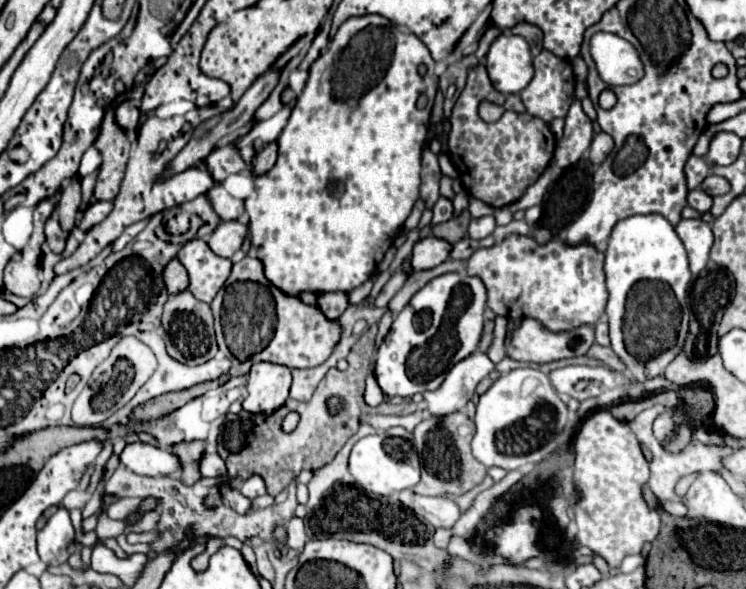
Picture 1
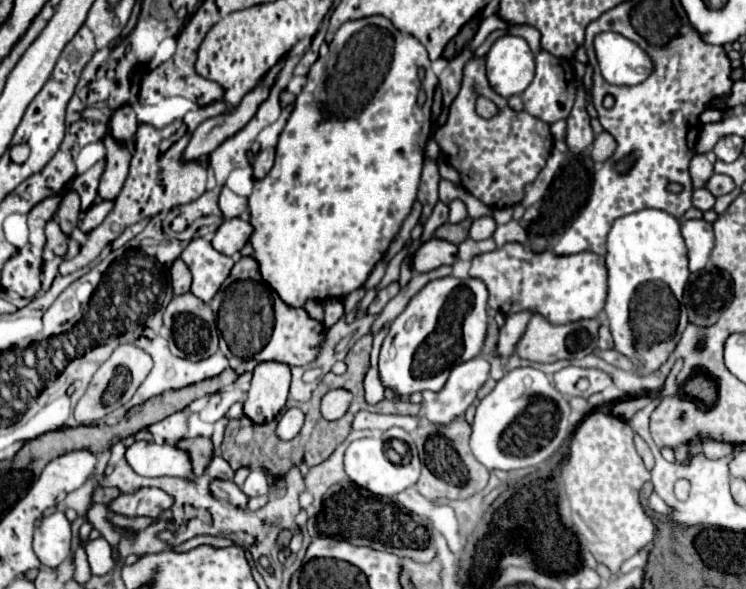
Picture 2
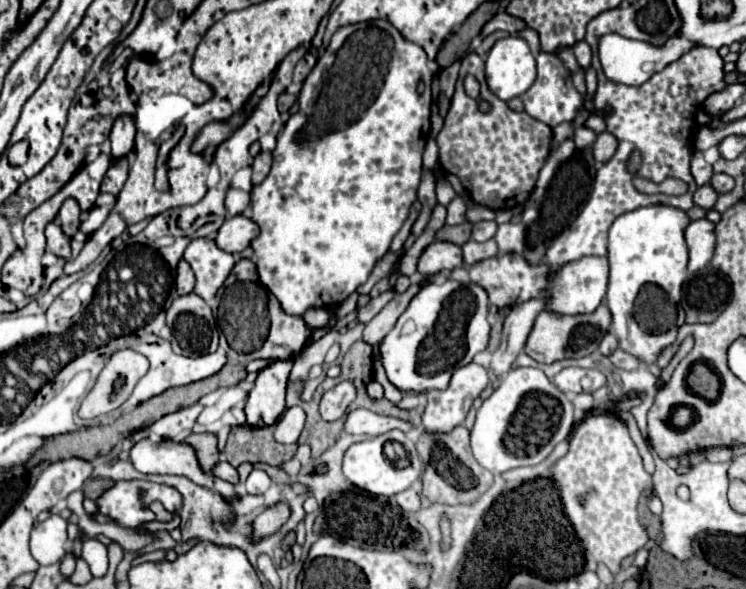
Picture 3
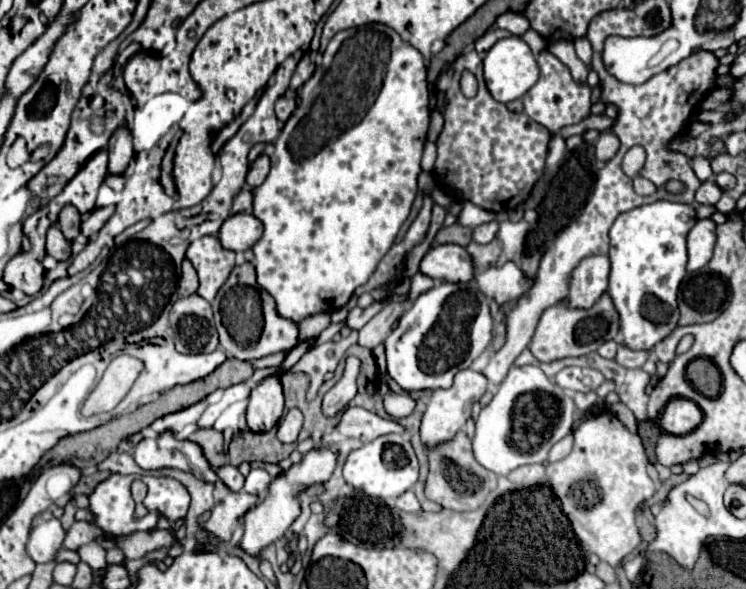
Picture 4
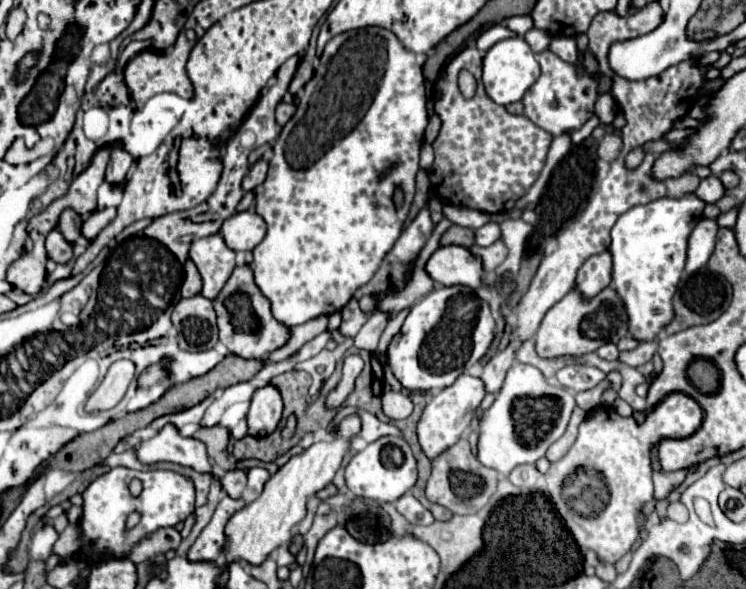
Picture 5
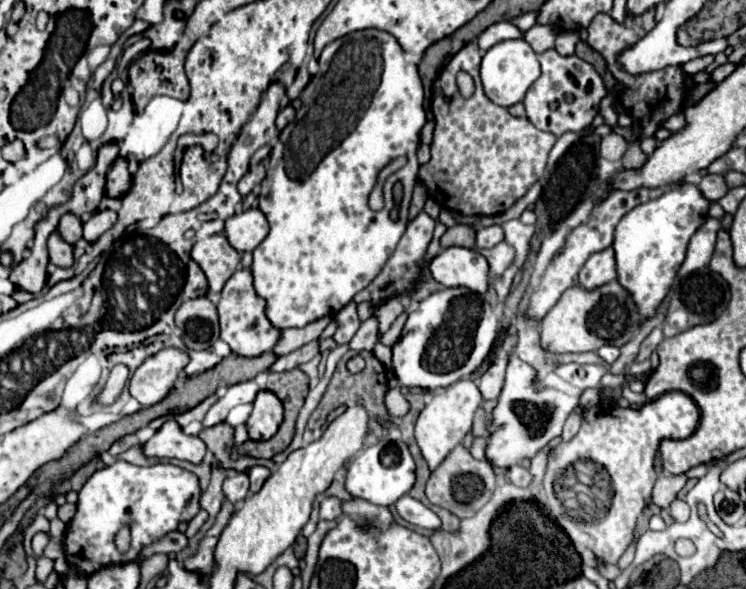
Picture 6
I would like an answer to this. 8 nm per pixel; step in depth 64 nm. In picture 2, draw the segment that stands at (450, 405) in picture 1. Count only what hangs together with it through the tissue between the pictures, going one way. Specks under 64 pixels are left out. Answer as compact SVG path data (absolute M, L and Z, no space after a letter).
M482 358L458 364L440 392L422 392L424 418L432 424L450 424L458 420L474 402L476 392L484 386L488 372L490 364Z

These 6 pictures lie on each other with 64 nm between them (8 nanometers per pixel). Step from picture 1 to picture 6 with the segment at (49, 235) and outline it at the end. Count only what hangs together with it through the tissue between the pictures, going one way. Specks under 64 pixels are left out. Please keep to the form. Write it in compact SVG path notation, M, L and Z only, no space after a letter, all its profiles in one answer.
M54 232L48 238L48 254L50 254L50 262L60 266L60 268L70 268L74 264L72 258L72 246L64 240L60 240L60 234Z

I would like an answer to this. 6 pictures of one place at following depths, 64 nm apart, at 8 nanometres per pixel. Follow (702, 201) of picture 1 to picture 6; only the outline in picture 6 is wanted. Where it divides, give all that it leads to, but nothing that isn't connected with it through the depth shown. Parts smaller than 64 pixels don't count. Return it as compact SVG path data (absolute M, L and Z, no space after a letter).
M706 174L706 176L702 178L702 182L700 182L698 188L700 188L700 192L702 192L708 200L712 200L712 202L720 200L720 198L728 192L726 180L724 180L724 176L720 176L720 174Z

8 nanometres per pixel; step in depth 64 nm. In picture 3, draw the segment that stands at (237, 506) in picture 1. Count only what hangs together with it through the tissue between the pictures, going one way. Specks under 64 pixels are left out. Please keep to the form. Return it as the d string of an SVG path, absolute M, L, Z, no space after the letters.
M144 438L134 444L130 460L142 474L182 474L200 486L206 486L206 480L210 480L210 486L220 496L236 496L236 488L232 484L216 478L214 474L202 472L196 458L196 450L190 444L178 444L172 440L162 440L154 444L152 440Z

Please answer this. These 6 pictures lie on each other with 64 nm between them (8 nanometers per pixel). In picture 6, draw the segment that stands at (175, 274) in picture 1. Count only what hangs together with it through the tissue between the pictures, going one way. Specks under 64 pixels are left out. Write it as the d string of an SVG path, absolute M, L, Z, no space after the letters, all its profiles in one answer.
M194 260L188 262L188 278L184 284L184 294L186 294L186 298L198 298L198 296L208 294L208 280L206 280L202 268Z

